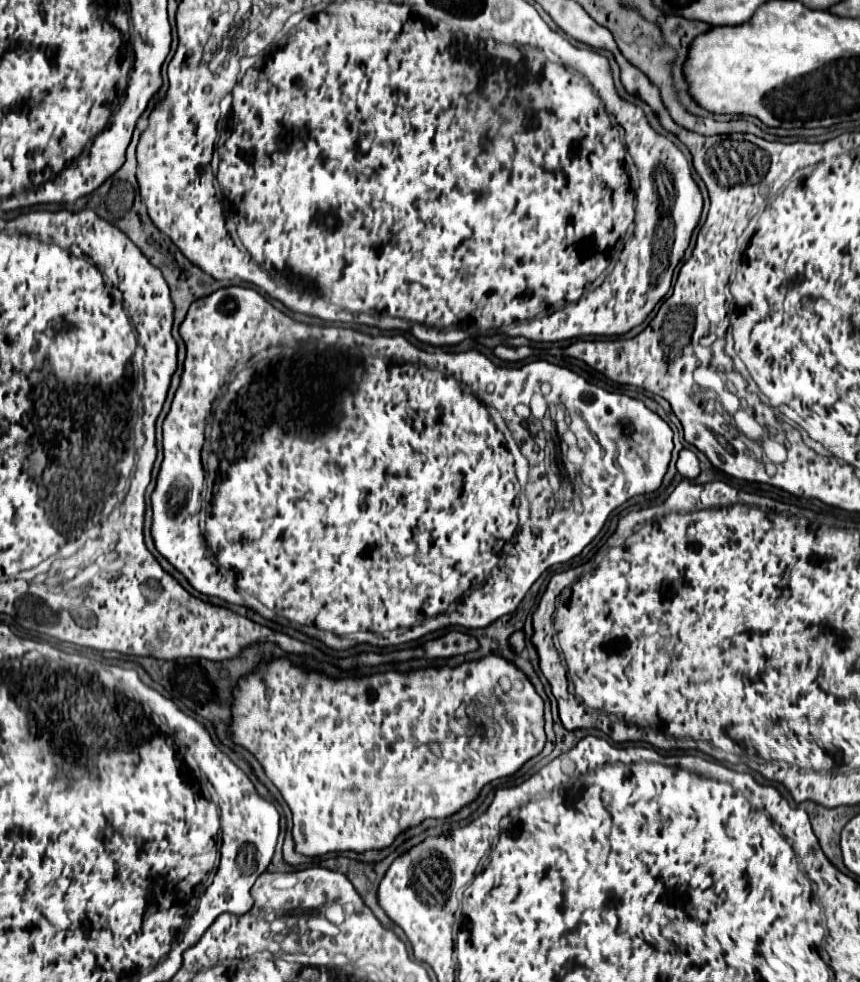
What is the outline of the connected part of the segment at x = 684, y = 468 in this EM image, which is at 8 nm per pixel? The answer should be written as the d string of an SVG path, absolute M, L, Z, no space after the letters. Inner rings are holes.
M682 449L676 469L684 479L696 479L700 475L700 461L690 449Z

